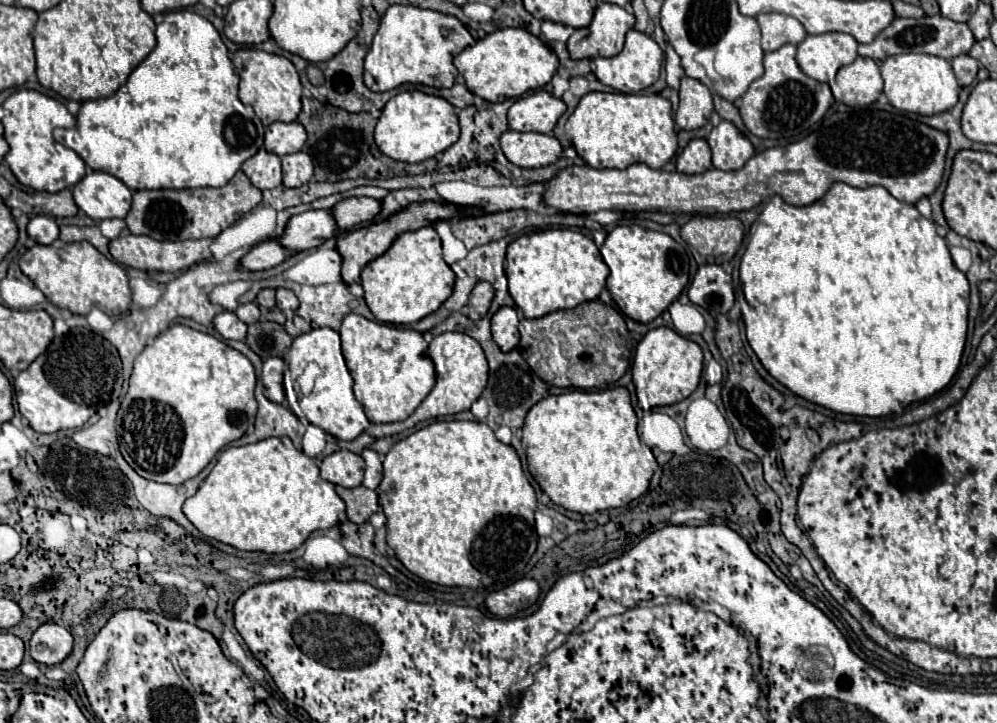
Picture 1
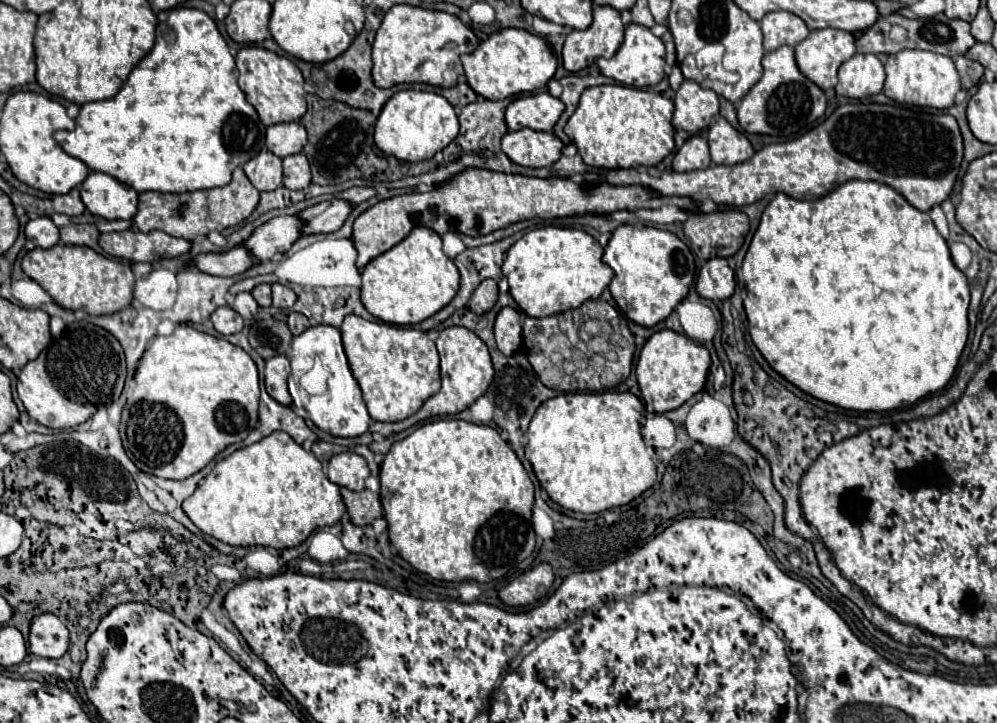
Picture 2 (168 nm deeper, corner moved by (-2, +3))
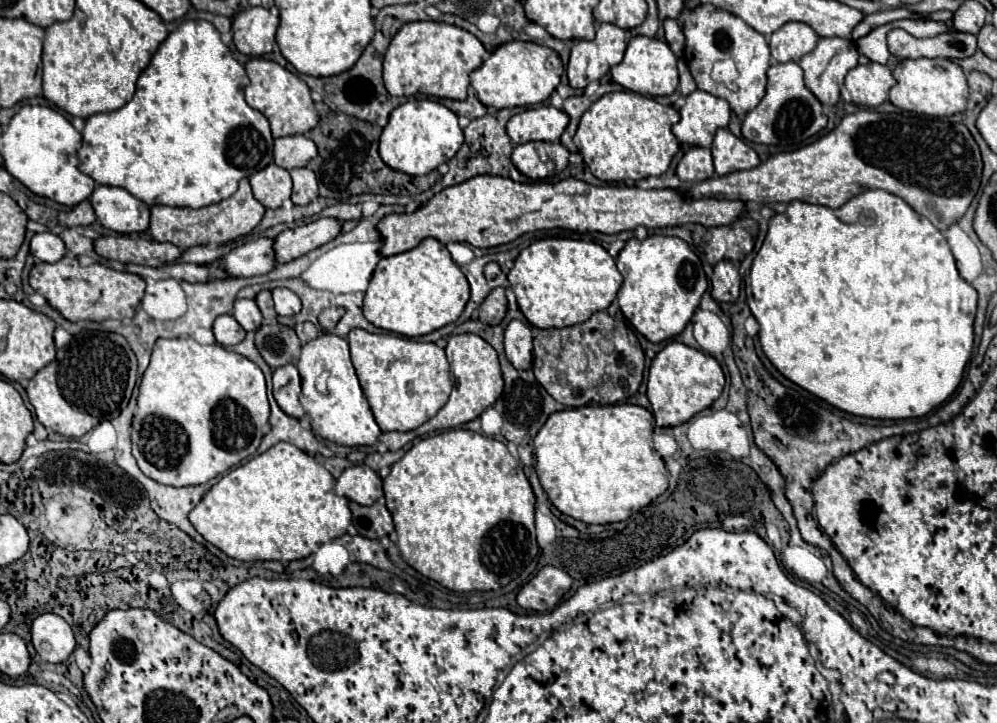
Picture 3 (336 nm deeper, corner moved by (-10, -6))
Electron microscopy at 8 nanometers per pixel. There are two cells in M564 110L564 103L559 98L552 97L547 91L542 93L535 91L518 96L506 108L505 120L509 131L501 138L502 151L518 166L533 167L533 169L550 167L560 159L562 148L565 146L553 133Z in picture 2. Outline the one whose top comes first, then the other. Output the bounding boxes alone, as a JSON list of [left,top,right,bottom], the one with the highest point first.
[[505,91,565,132],[501,129,564,167]]

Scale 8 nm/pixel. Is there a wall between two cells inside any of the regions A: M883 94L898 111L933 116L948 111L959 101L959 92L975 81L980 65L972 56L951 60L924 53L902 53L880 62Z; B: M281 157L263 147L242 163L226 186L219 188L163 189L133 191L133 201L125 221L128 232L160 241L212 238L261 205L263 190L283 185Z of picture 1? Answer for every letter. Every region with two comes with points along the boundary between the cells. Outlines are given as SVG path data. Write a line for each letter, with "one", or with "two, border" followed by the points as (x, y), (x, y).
A: two, border (950, 60), (953, 74), (961, 87)
B: two, border (241, 168), (241, 171), (262, 191)

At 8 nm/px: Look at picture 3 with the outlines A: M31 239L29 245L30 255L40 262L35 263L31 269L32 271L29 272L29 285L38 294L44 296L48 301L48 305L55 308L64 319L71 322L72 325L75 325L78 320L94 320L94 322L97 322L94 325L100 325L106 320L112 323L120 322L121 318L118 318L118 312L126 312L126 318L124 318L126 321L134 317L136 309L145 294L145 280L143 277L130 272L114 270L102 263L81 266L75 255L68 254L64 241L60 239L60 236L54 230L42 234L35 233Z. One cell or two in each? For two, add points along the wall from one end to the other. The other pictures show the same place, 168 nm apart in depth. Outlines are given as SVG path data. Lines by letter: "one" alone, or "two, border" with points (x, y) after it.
A: two, border (67, 254), (51, 263), (40, 261)

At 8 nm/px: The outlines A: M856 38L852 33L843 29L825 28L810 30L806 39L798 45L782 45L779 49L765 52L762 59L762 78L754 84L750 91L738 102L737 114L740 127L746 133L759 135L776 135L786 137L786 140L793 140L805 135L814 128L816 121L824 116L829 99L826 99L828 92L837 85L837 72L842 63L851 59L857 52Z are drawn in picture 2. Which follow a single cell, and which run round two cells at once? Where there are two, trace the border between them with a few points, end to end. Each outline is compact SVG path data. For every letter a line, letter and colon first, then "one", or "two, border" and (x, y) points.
A: two, border (793, 47), (797, 67), (827, 93)

